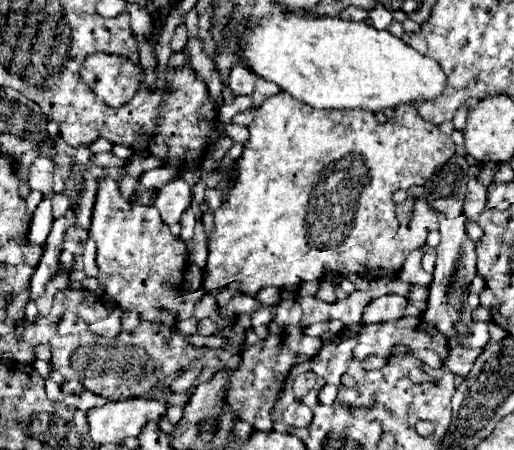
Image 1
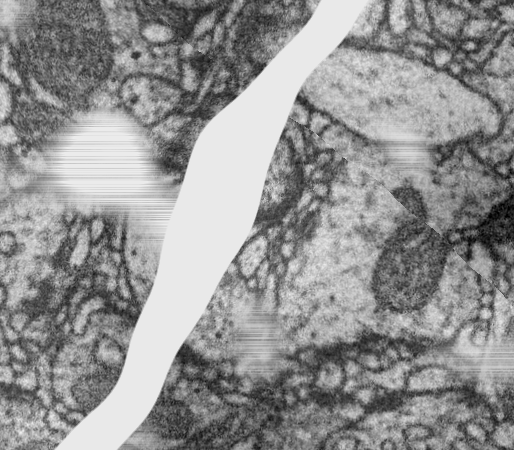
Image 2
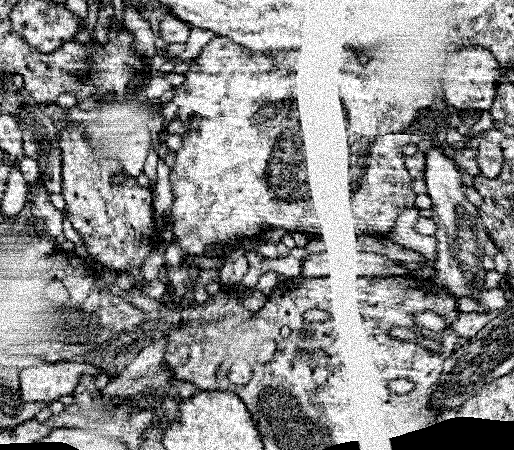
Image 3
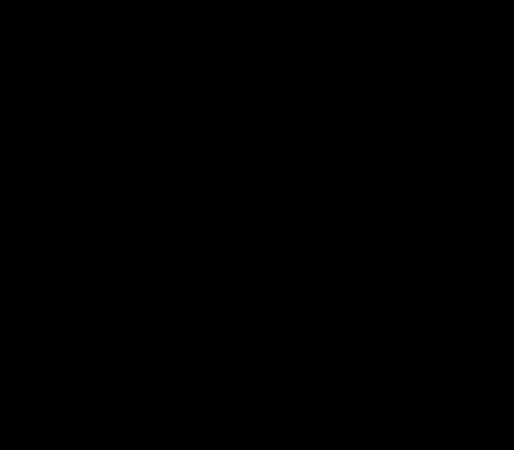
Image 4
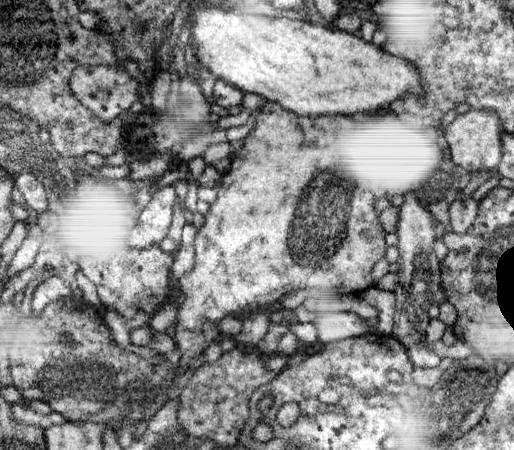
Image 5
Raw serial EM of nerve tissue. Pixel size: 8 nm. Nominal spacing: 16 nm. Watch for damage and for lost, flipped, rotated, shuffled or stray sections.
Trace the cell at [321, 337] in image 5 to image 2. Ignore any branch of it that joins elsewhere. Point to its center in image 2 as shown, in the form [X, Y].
[431, 379]

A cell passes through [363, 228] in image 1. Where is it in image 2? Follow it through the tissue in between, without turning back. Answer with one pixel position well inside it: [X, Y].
[385, 257]

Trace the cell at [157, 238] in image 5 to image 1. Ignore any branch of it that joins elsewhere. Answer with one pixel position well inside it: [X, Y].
[174, 199]

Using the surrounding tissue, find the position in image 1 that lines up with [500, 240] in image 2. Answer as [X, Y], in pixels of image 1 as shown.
[443, 196]

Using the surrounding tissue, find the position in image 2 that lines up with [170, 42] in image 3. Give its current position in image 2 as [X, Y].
[319, 150]

